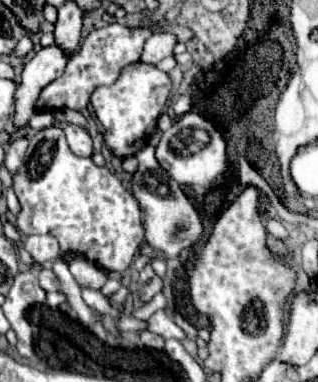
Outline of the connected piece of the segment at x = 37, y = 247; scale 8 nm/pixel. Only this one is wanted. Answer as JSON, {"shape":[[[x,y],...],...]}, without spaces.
{"shape":[[[28,236],[24,246],[26,246],[28,254],[40,264],[46,260],[60,258],[58,240],[54,240],[54,236]]]}

